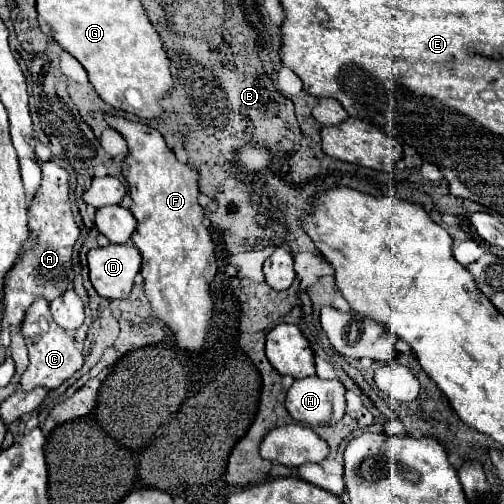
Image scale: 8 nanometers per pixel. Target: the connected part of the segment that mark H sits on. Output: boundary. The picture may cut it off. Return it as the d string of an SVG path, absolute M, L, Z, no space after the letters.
M320 377L296 379L294 385L286 391L284 407L288 413L310 427L314 425L332 425L336 421L336 399L340 387L340 417L344 417L344 385L338 379L324 381Z

